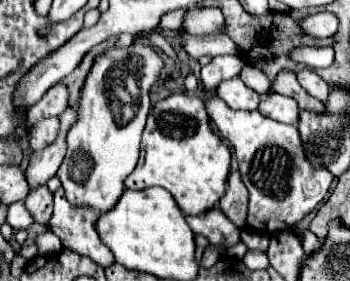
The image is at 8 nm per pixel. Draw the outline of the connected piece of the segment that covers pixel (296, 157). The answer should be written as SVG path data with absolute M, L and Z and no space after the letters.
M210 96L206 100L206 110L220 136L228 140L236 152L242 180L250 192L246 224L270 236L280 232L294 234L302 218L308 216L328 194L332 174L328 170L316 170L310 166L296 126L280 124L262 116L258 110L232 110L218 96Z

